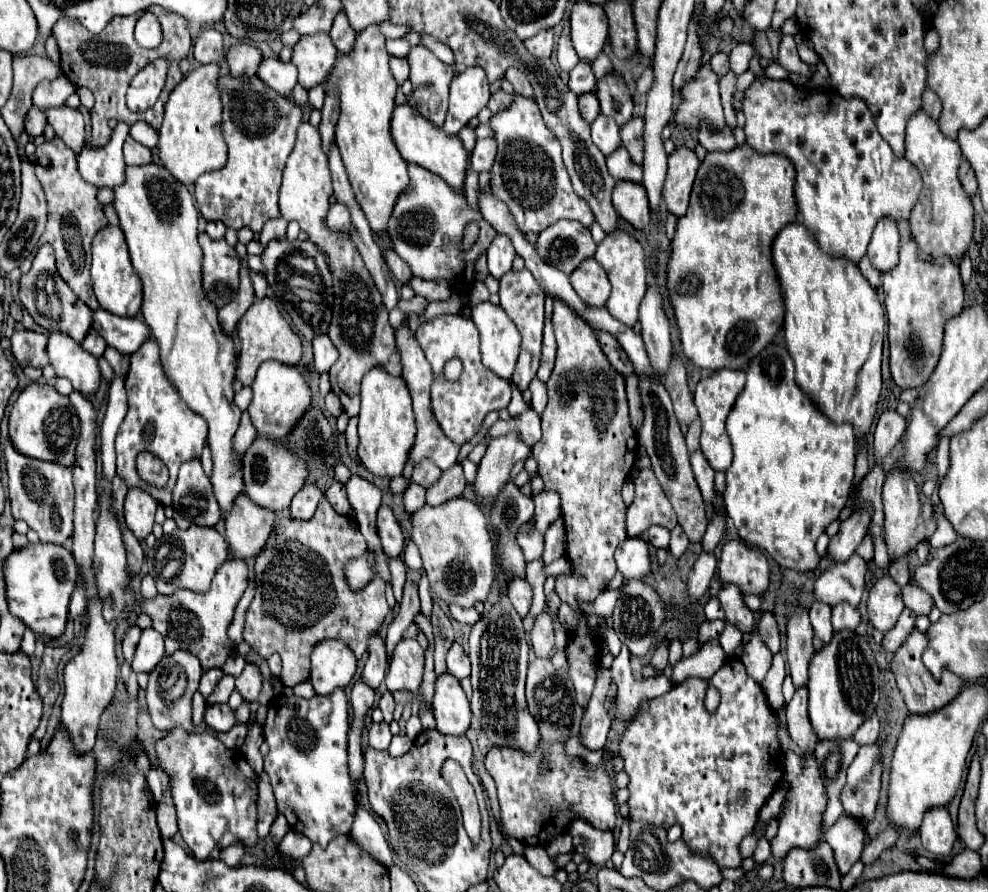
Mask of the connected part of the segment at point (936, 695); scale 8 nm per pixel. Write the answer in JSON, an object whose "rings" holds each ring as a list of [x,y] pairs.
{"rings":[[[915,630],[907,638],[907,642],[895,652],[895,658],[893,658],[893,674],[897,678],[897,686],[905,698],[909,714],[917,714],[917,716],[931,714],[931,712],[937,712],[939,708],[945,708],[951,700],[955,700],[955,696],[963,688],[963,680],[959,676],[953,676],[953,672],[945,672],[943,680],[939,680],[939,682],[935,682],[933,676],[929,676],[929,670],[925,670],[925,666],[921,664],[921,648],[925,644],[927,644],[925,634]]]}

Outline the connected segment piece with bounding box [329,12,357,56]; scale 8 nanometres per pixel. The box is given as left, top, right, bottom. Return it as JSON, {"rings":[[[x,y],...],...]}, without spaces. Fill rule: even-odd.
{"rings":[[[341,12],[341,14],[337,14],[337,20],[333,22],[333,28],[331,28],[329,36],[331,36],[335,48],[339,50],[339,54],[345,54],[347,56],[353,50],[353,44],[355,44],[355,36],[357,34],[353,32],[347,16]]]}

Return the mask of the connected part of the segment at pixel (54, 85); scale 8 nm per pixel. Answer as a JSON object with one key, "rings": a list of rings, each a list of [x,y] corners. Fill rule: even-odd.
{"rings":[[[55,78],[55,80],[43,80],[37,84],[33,92],[33,106],[39,110],[49,110],[55,106],[63,106],[67,96],[75,92],[75,86],[65,78]]]}

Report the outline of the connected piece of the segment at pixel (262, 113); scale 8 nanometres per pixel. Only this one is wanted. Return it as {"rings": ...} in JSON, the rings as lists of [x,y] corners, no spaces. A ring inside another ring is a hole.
{"rings":[[[219,78],[223,100],[223,136],[229,146],[225,168],[205,172],[195,180],[195,200],[207,222],[223,222],[227,228],[243,226],[261,232],[263,224],[279,218],[279,184],[287,156],[295,144],[295,132],[303,112],[293,100],[253,78]]]}

